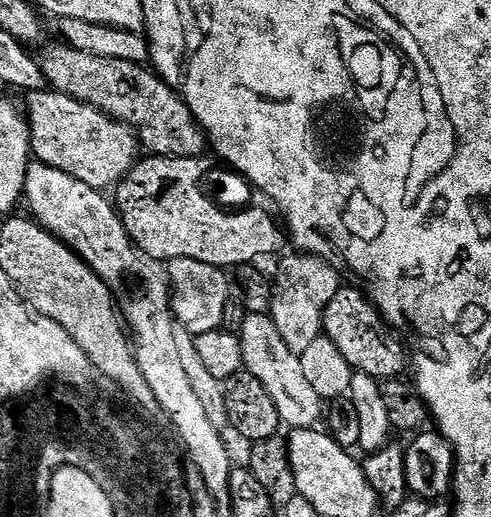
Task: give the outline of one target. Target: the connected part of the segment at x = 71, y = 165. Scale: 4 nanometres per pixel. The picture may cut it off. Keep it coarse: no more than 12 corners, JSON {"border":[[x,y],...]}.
{"border":[[25,98],[33,156],[106,191],[140,157],[134,130],[88,103]]}

